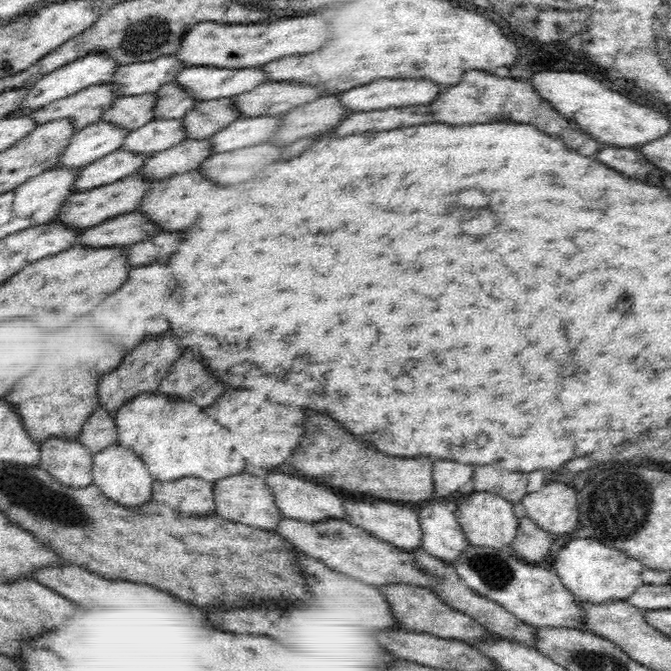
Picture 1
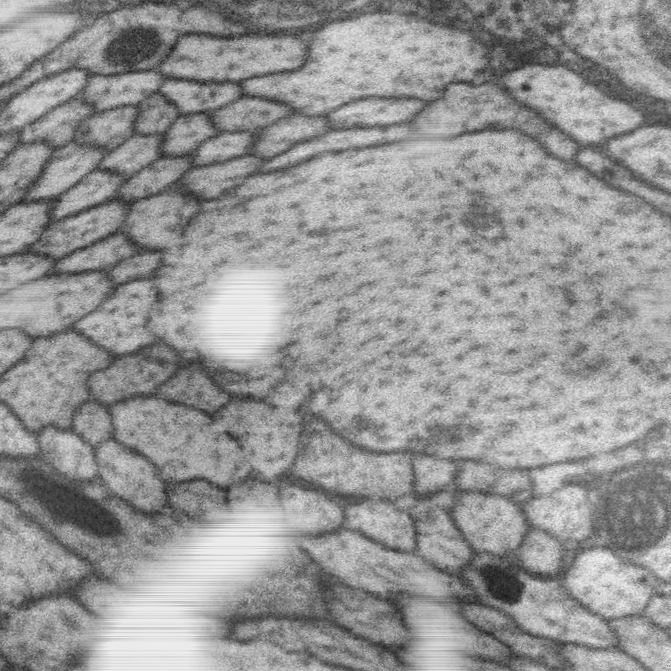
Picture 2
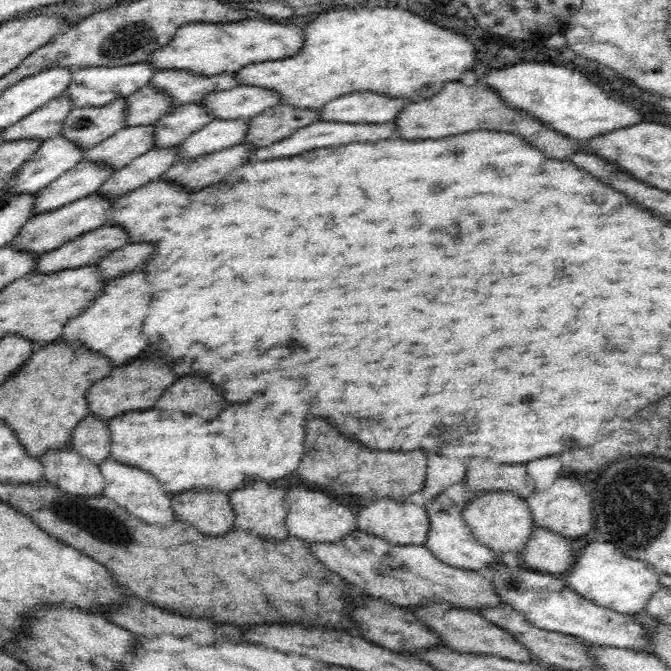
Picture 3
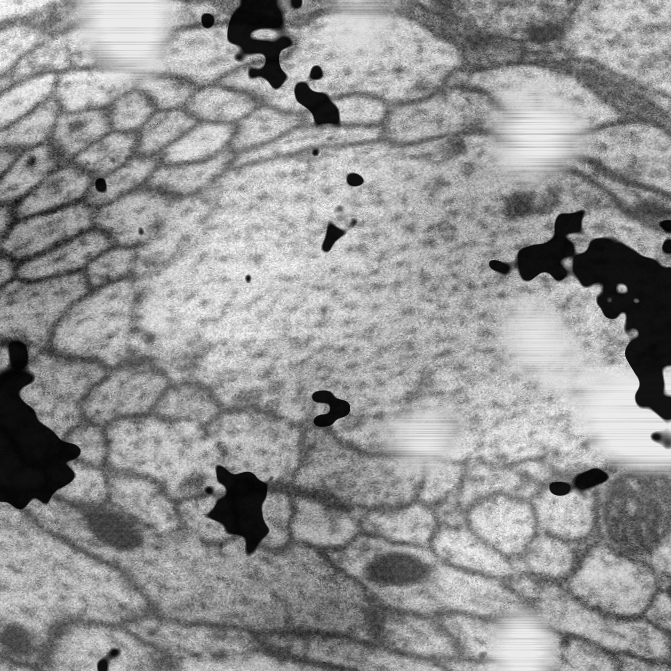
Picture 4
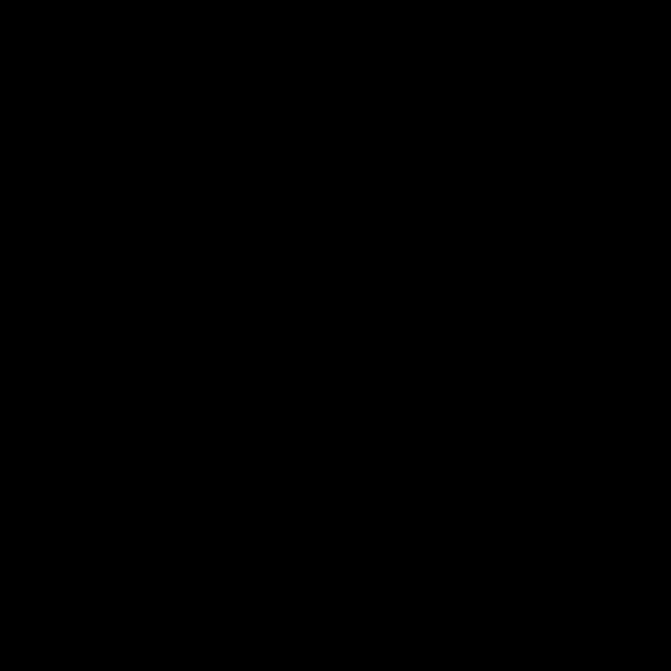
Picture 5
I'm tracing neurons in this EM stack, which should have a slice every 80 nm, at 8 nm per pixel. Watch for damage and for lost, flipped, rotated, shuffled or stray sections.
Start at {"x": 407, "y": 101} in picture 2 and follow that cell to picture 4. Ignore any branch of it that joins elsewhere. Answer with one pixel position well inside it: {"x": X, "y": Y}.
{"x": 356, "y": 109}

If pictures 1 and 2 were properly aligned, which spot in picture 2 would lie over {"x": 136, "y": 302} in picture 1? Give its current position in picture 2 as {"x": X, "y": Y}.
{"x": 135, "y": 311}

